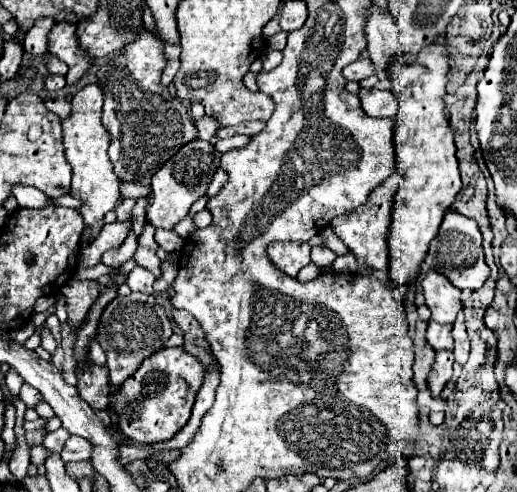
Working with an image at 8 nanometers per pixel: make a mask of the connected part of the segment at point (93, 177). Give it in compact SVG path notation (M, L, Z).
M88 84L84 86L72 100L72 114L62 122L62 134L64 134L64 154L68 164L72 166L72 188L70 196L78 198L82 202L80 206L80 216L84 218L84 232L82 242L92 242L100 234L104 226L104 216L110 212L120 198L118 186L120 180L112 172L112 162L108 158L108 146L110 146L110 136L108 130L102 126L102 104L104 104L104 94L98 84Z

